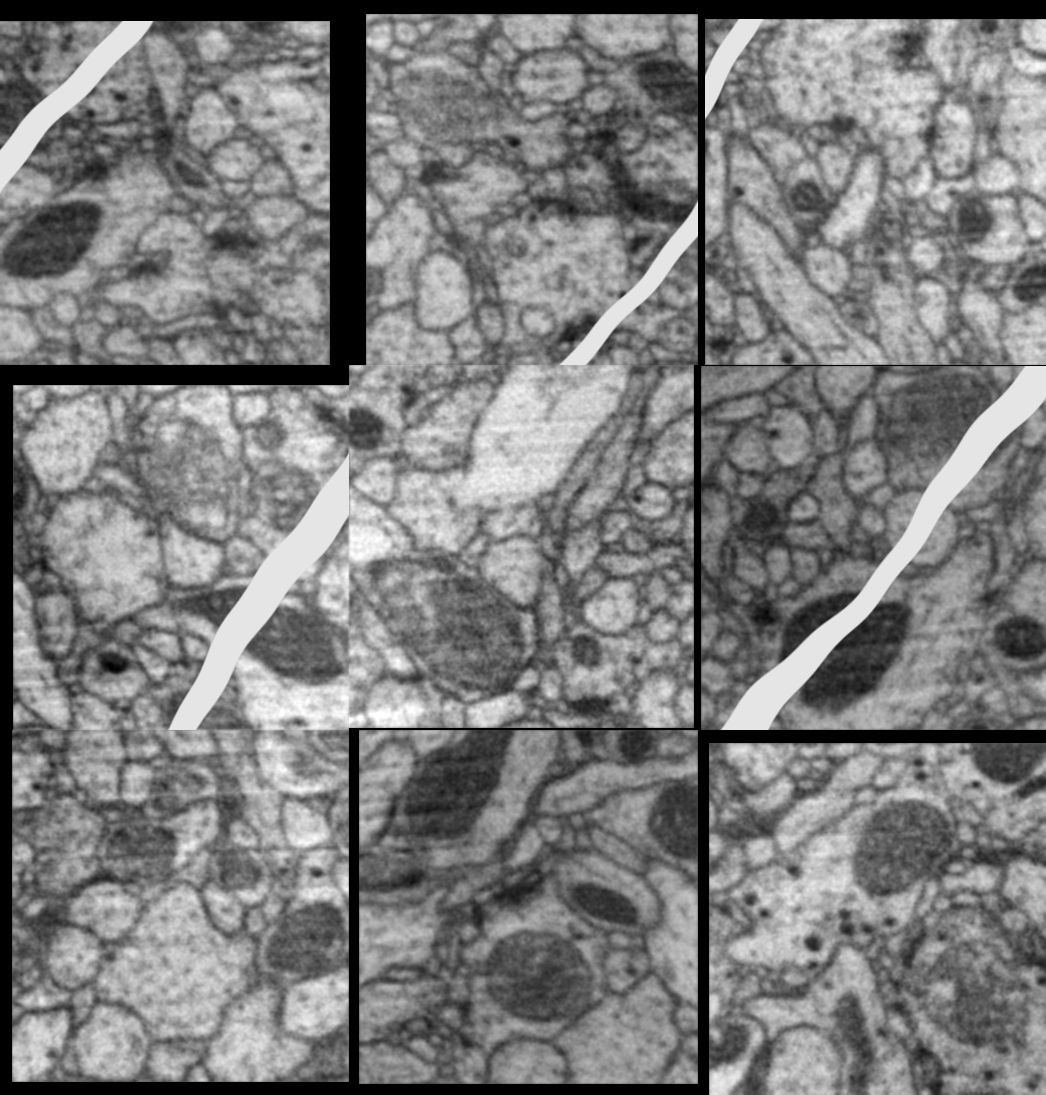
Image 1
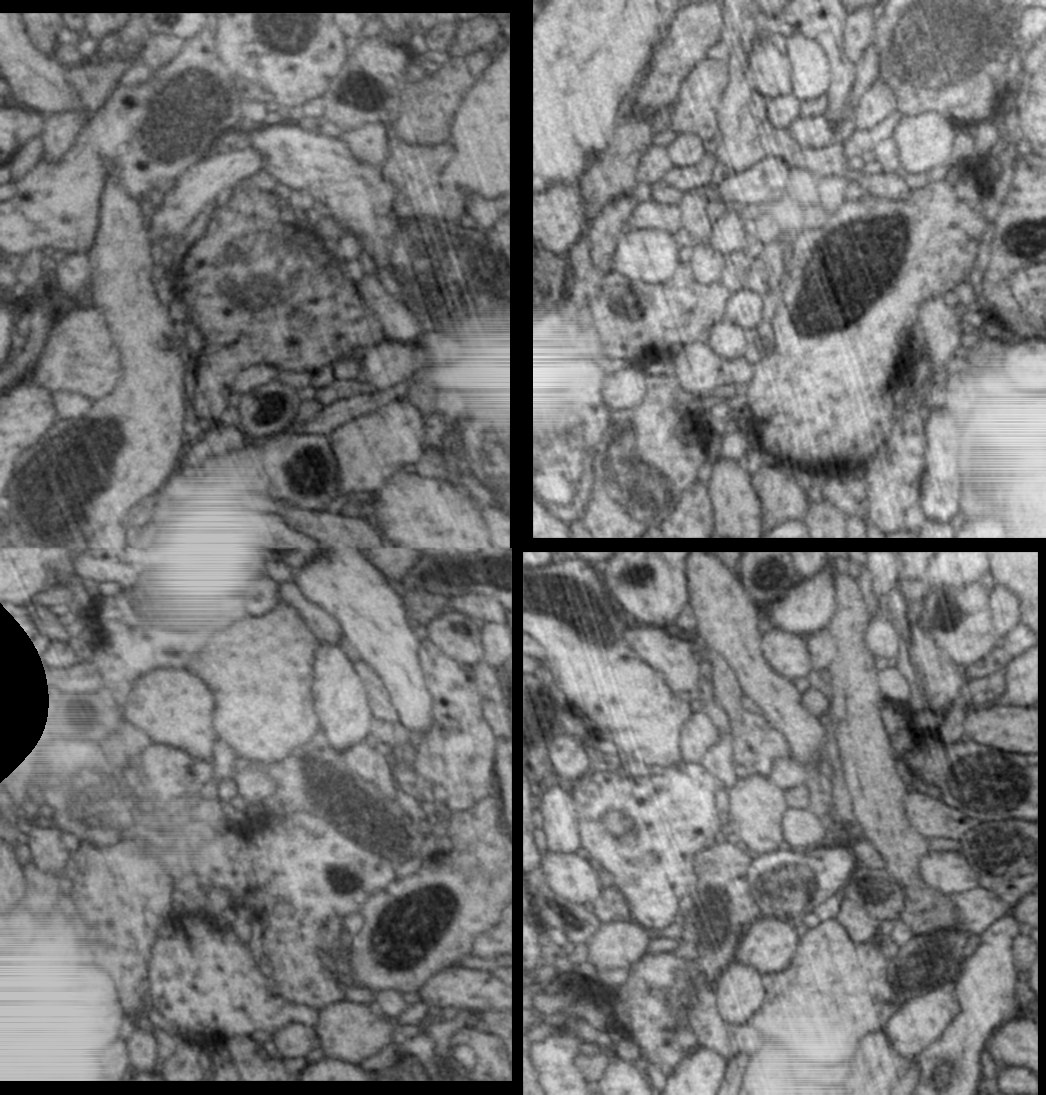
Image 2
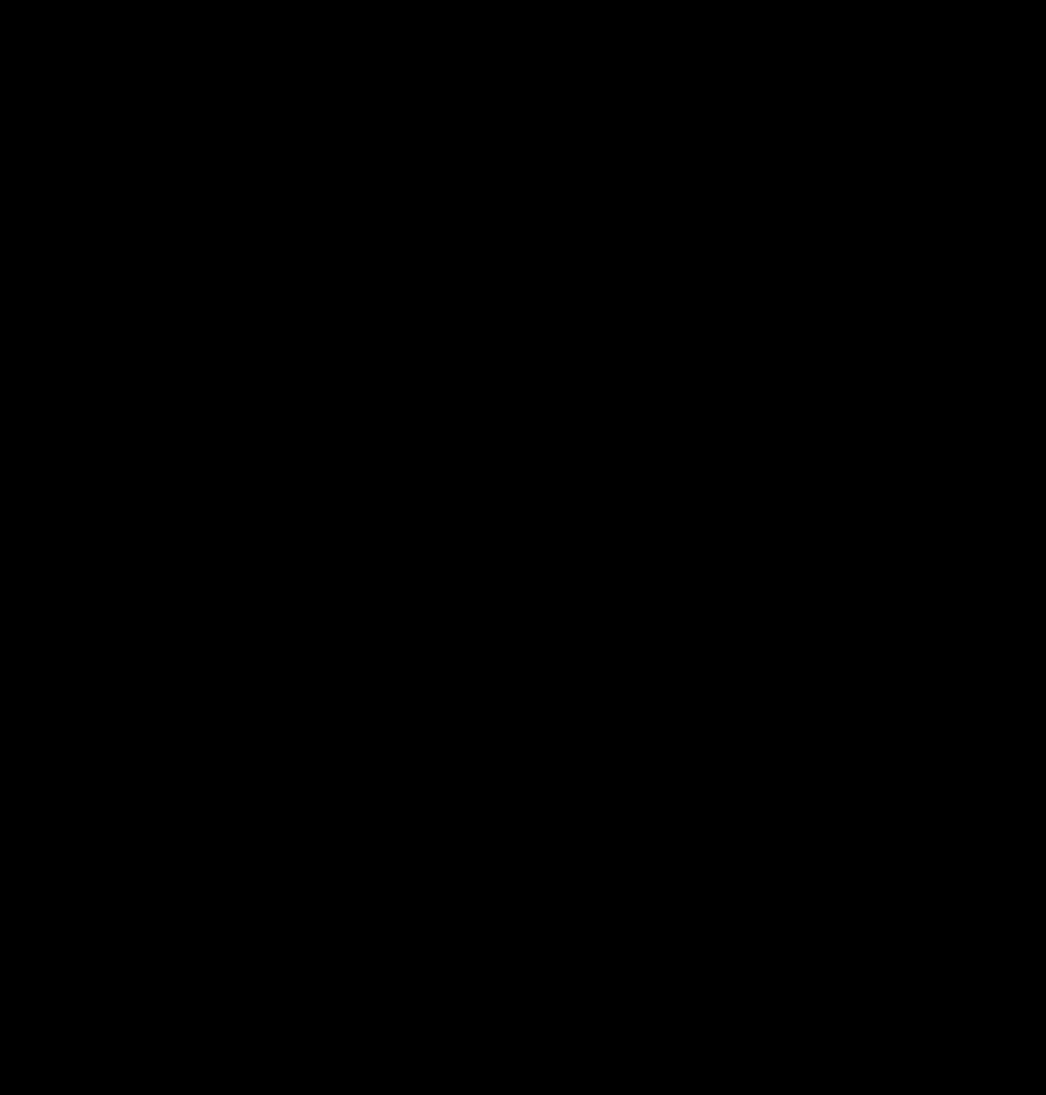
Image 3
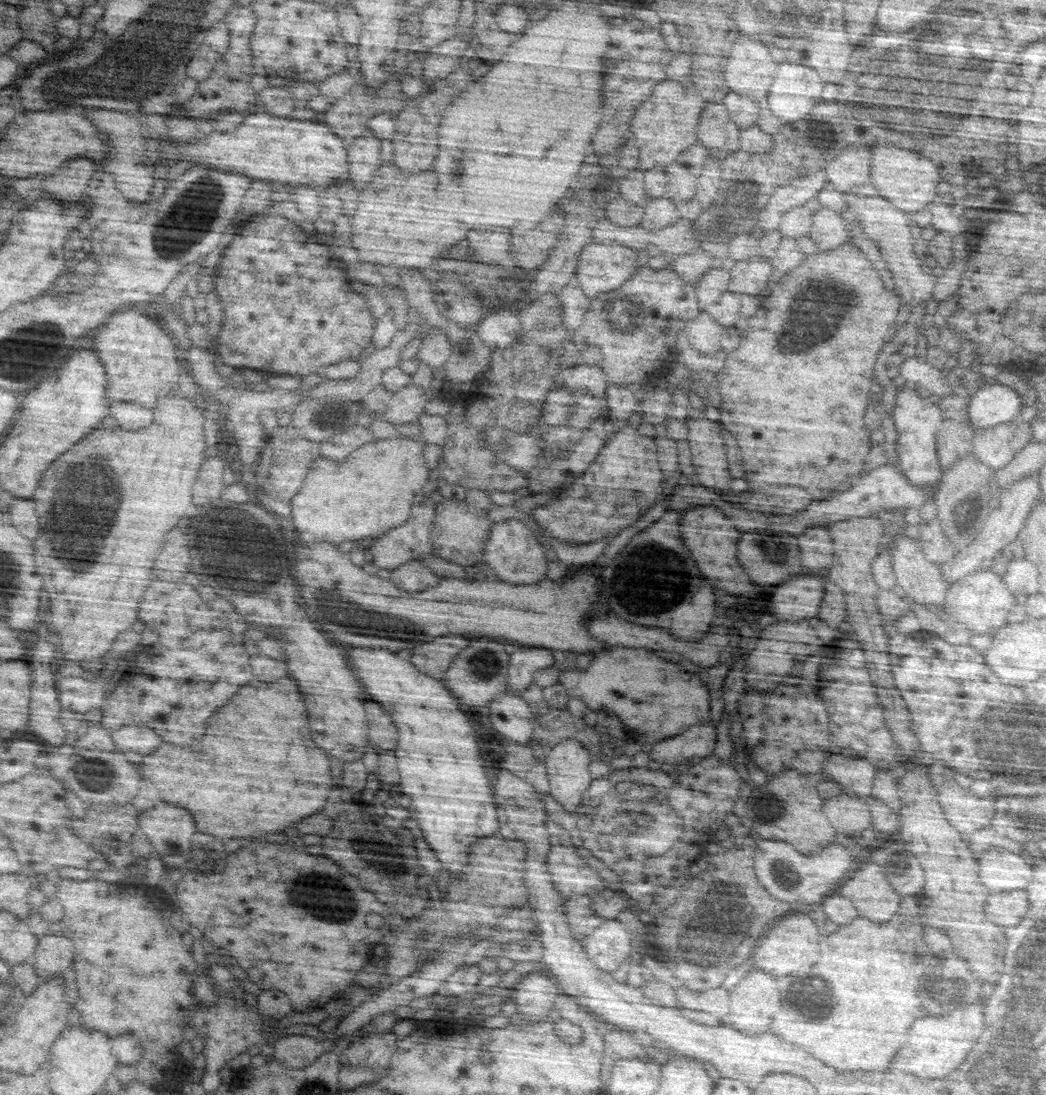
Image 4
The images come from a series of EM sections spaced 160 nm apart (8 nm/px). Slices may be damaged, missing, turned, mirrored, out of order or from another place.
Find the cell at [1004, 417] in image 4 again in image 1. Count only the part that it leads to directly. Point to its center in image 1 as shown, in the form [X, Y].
[1045, 33]

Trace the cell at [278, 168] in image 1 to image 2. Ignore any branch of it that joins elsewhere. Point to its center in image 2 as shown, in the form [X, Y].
[613, 906]

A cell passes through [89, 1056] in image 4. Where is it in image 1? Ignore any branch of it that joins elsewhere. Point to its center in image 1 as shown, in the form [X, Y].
[445, 293]

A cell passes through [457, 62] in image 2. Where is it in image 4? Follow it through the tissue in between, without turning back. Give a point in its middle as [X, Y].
[416, 143]

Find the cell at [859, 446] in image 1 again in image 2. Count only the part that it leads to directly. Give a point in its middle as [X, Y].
[878, 102]

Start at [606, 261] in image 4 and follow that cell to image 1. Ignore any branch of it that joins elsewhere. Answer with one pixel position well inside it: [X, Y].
[612, 609]

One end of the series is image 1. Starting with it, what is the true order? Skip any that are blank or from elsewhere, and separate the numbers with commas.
1, 2, 4

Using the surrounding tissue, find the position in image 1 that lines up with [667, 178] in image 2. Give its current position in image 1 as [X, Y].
[628, 534]

